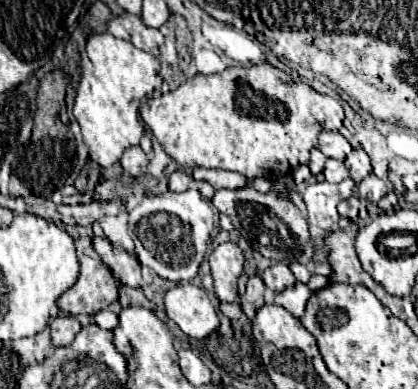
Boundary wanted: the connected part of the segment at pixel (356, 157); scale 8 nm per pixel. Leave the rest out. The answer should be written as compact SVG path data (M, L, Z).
M362 148L352 150L352 154L344 160L344 164L346 164L346 168L350 170L350 178L352 178L356 184L358 184L364 176L368 176L368 174L372 172L370 158L368 158L368 154L366 154Z

